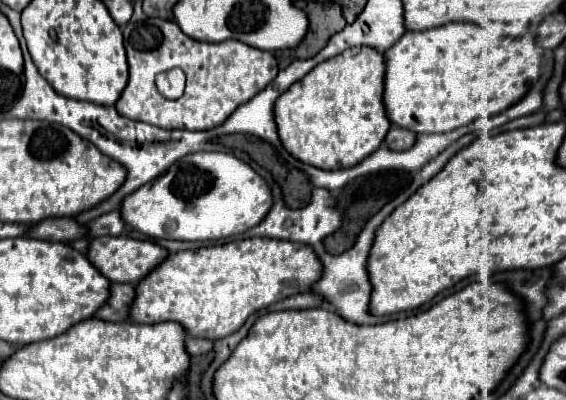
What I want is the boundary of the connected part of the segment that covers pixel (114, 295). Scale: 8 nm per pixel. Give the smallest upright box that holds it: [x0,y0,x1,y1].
[95,283,135,321]

